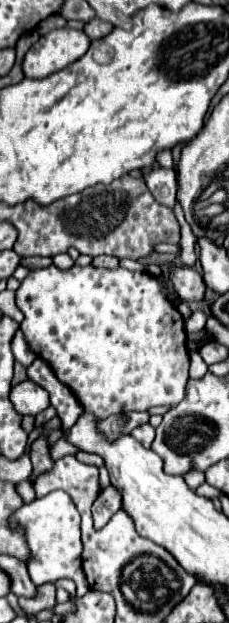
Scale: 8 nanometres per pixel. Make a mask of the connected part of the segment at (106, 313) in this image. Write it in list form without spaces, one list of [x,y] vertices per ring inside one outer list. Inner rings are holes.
[[[74,264],[68,270],[46,266],[46,268],[38,268],[32,270],[20,284],[20,288],[16,290],[16,304],[18,308],[24,312],[24,320],[20,324],[20,330],[24,332],[24,338],[30,346],[30,350],[34,350],[44,362],[50,364],[50,368],[54,370],[56,378],[64,384],[68,384],[68,388],[74,392],[74,396],[78,398],[78,402],[84,406],[86,412],[92,412],[98,420],[108,418],[112,414],[122,414],[122,412],[130,412],[130,410],[148,410],[152,406],[174,406],[182,400],[184,396],[184,386],[188,380],[188,352],[186,352],[186,332],[184,332],[184,318],[182,314],[172,306],[172,302],[168,298],[162,296],[158,280],[152,274],[146,272],[130,272],[124,268],[116,268],[116,270],[108,270],[108,268],[96,268],[92,264],[88,266],[78,266]]]

